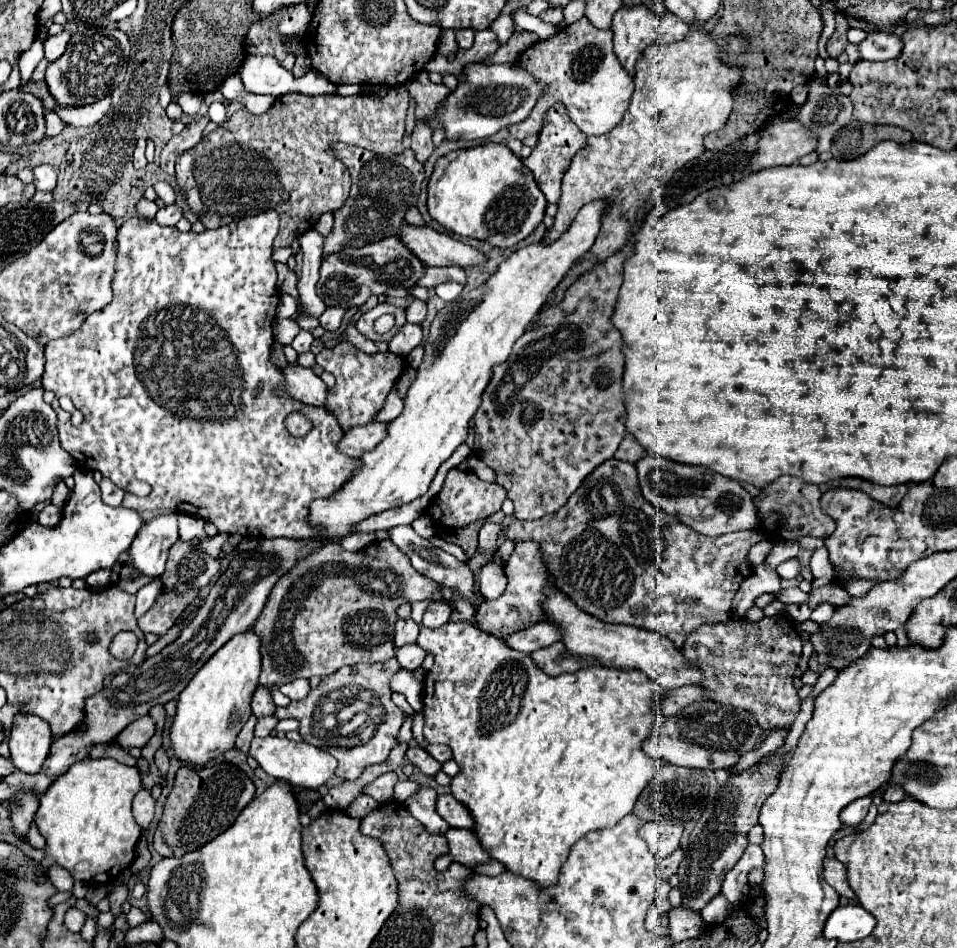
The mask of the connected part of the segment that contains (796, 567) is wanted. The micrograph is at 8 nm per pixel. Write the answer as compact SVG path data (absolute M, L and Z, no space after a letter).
M790 558L776 568L781 579L794 579L802 572L802 562L798 558Z

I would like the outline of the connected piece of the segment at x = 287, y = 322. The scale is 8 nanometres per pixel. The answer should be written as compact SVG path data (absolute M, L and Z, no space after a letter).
M276 318L273 324L274 339L283 345L292 343L300 330L293 318Z

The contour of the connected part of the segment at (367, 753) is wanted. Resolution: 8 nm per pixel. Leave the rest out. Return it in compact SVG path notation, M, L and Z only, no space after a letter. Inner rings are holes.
M388 660L388 662L378 662L378 664L354 664L354 666L344 666L342 670L324 676L320 686L310 690L310 694L304 700L298 702L290 702L290 706L286 708L278 708L276 716L278 718L296 718L300 722L300 734L304 738L304 742L318 746L320 750L326 750L328 754L332 754L338 760L338 770L336 776L344 778L344 780L354 780L358 778L364 768L378 764L378 762L386 762L390 750L400 742L398 740L398 730L404 722L404 712L402 708L398 708L392 702L392 690L390 690L390 680L396 672L400 672L402 666L398 660ZM354 718L360 718L360 726L352 724Z

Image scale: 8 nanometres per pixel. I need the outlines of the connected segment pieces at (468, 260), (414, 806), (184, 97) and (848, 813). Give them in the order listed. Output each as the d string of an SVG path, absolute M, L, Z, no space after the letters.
M402 226L400 232L402 242L426 262L426 266L460 266L460 268L470 268L470 266L484 266L486 256L478 250L472 248L450 234L440 234L428 226Z
M422 786L418 794L404 802L404 806L416 820L420 820L426 826L426 830L430 830L432 834L446 834L450 824L446 824L444 818L436 812L436 798L438 794L432 788Z
M182 92L180 98L178 98L178 104L180 108L184 110L184 114L190 114L190 116L196 116L204 104L202 96L196 94L196 92Z
M866 796L866 798L858 798L858 800L850 802L850 806L846 806L846 808L840 812L840 820L842 820L842 824L848 826L848 828L856 828L856 826L860 826L860 824L864 822L866 814L868 814L868 806L870 806L870 804L872 804L870 796Z

